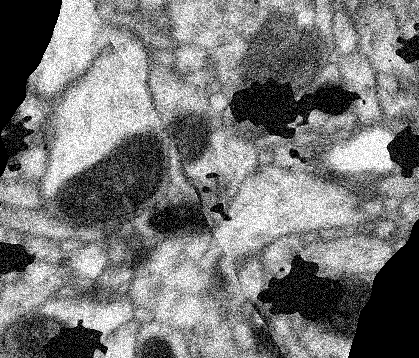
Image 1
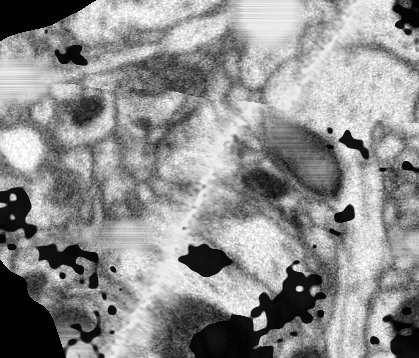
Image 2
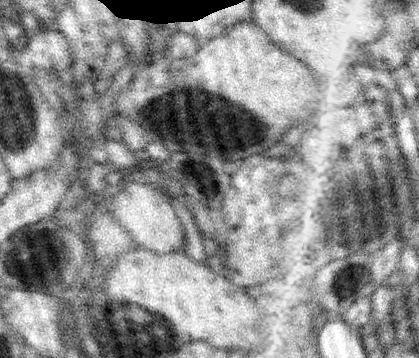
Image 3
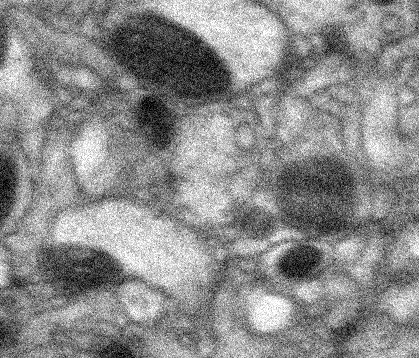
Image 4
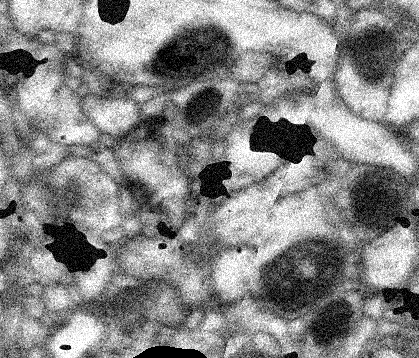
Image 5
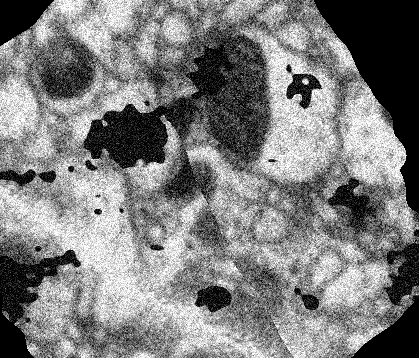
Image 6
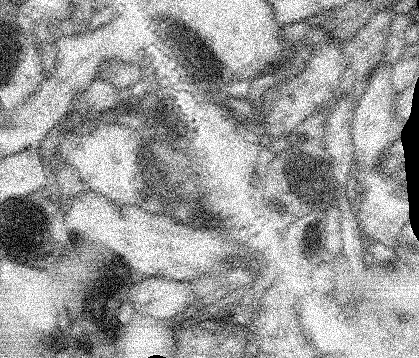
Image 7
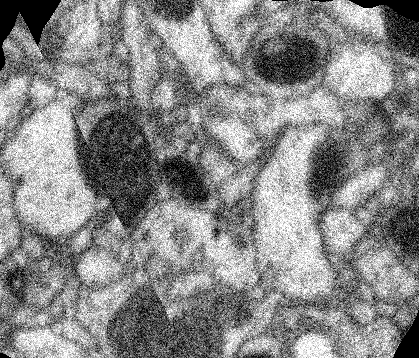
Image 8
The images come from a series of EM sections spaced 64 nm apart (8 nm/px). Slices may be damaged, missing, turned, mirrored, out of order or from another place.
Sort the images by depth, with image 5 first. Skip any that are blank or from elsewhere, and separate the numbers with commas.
5, 2, 7, 3, 4, 8, 6, 1

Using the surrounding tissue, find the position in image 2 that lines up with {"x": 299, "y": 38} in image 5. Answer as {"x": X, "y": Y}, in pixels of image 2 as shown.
{"x": 361, "y": 244}

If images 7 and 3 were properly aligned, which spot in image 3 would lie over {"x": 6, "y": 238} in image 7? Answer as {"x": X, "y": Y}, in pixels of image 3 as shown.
{"x": 17, "y": 267}

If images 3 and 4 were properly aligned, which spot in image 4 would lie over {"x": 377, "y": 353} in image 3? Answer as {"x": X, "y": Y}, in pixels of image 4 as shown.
{"x": 333, "y": 336}

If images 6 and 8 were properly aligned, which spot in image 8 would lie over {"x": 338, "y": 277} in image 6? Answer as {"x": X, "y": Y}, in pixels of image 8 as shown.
{"x": 53, "y": 333}

